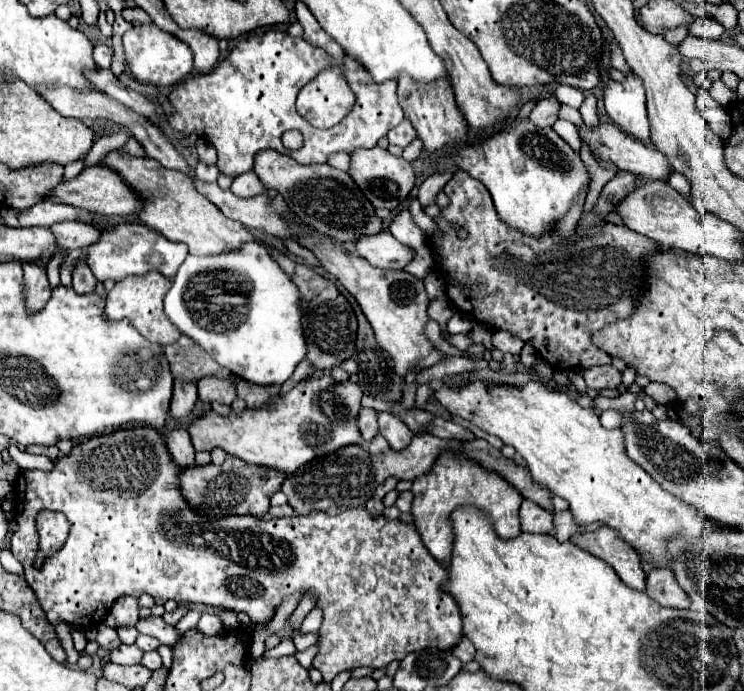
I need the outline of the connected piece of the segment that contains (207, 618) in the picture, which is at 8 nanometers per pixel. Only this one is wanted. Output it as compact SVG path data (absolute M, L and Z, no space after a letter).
M205 612L205 614L201 614L201 618L199 618L199 622L197 622L197 630L203 632L203 634L207 634L207 636L215 636L215 634L223 632L225 628L223 628L219 616Z

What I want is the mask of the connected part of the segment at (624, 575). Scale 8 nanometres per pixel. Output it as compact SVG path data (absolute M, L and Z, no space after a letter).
M601 526L595 532L585 532L585 534L575 534L571 542L589 554L605 560L617 576L623 580L633 590L645 590L645 570L641 568L641 558L625 542L621 536L617 536L611 528Z

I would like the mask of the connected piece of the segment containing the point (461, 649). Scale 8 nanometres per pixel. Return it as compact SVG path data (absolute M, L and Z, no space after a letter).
M463 638L453 650L451 650L453 656L457 656L461 662L471 662L475 658L475 646L471 644L469 638Z

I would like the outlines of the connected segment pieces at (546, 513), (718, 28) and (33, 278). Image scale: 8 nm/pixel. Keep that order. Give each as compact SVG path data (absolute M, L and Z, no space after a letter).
M523 500L521 510L519 510L519 518L521 518L523 532L553 534L553 512L537 506L535 502Z
M705 16L705 18L695 20L695 22L689 26L689 34L699 36L699 38L711 38L711 40L719 40L719 38L721 38L721 34L723 34L723 26L721 26L719 22L715 22L713 18Z
M23 264L23 272L25 272L25 306L29 310L29 314L41 312L43 306L47 304L47 300L51 298L51 288L47 282L47 274L45 268L39 264Z

